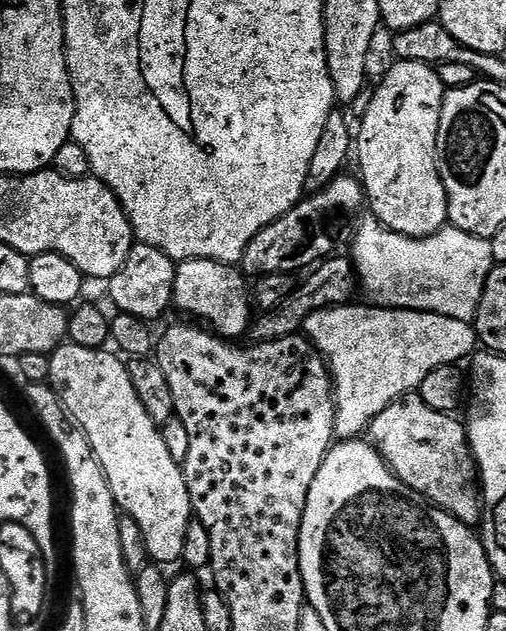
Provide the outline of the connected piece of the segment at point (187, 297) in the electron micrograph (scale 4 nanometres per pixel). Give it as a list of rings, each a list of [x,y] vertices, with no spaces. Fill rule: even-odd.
[[[192,258],[177,263],[173,306],[181,309],[190,319],[204,324],[220,338],[241,340],[250,333],[251,294],[245,290],[246,279],[236,265],[215,260]]]

